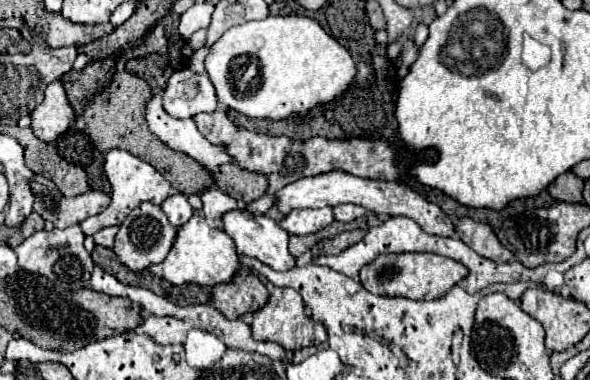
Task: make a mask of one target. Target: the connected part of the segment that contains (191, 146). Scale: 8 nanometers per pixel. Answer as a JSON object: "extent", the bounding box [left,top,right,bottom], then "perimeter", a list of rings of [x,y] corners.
{"extent":[146,93,230,171],"perimeter":[[[152,93],[146,103],[148,129],[170,149],[182,151],[198,161],[204,169],[214,171],[218,165],[230,163],[230,155],[222,147],[210,145],[204,135],[196,129],[194,119],[174,119],[162,109],[160,93]]]}

